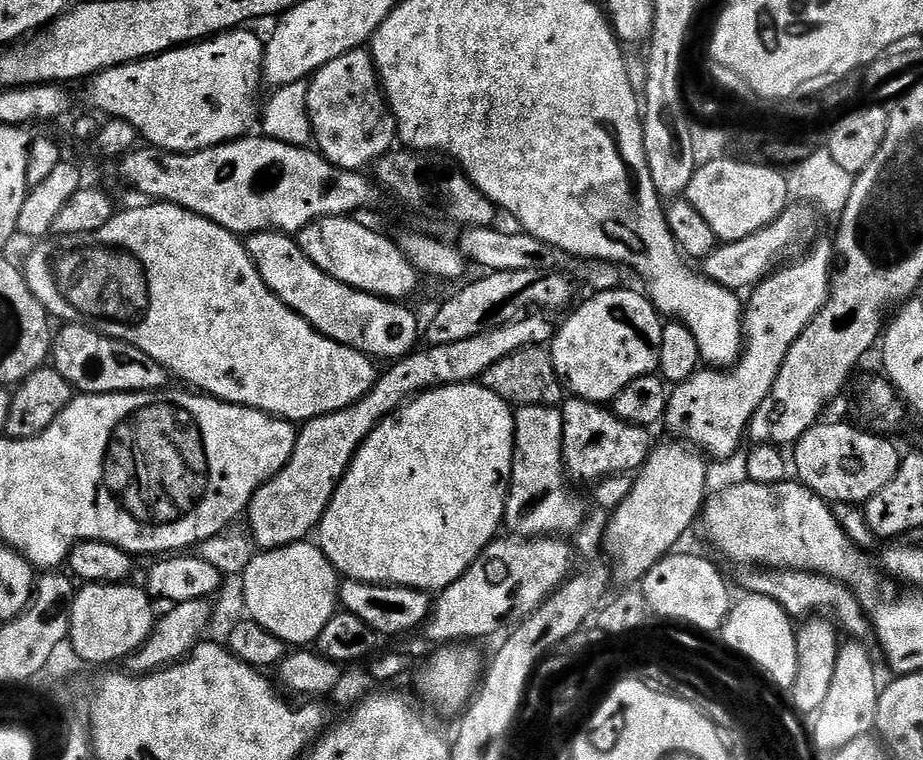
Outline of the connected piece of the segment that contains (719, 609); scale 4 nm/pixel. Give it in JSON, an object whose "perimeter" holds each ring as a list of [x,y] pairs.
{"perimeter":[[[663,556],[642,581],[642,591],[653,617],[665,616],[681,625],[699,628],[702,632],[715,633],[723,629],[733,597],[728,597],[728,584],[724,576],[708,560],[700,556]]]}

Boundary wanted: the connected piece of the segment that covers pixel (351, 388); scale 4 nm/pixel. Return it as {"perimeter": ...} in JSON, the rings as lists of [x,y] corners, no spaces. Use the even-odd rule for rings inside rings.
{"perimeter":[[[148,202],[145,208],[132,208],[129,212],[117,211],[102,230],[90,234],[78,234],[77,236],[58,236],[45,238],[33,243],[28,252],[28,257],[22,263],[22,271],[34,298],[42,302],[42,306],[48,312],[49,317],[60,319],[60,322],[69,324],[86,324],[97,332],[103,332],[105,336],[113,336],[116,340],[126,342],[142,354],[150,354],[154,362],[158,362],[173,377],[185,380],[185,385],[199,390],[201,393],[214,396],[226,404],[240,404],[243,408],[257,408],[259,412],[266,412],[270,416],[279,416],[280,419],[289,422],[307,422],[334,414],[346,406],[361,400],[374,386],[378,375],[377,365],[373,357],[363,356],[358,350],[350,346],[342,346],[330,338],[323,336],[318,329],[310,326],[290,306],[286,306],[276,295],[269,290],[266,282],[262,282],[262,274],[254,266],[250,258],[245,241],[237,233],[228,232],[214,221],[207,220],[193,212],[187,212],[177,204],[166,204],[160,202]]]}

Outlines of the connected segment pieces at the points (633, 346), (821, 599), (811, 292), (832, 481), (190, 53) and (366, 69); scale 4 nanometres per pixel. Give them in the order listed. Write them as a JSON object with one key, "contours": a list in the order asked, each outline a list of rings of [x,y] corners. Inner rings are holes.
{"contours":[[[[621,286],[611,292],[589,295],[589,300],[585,304],[577,303],[567,313],[569,316],[565,318],[564,325],[555,329],[550,341],[554,370],[561,384],[573,397],[590,400],[594,404],[611,402],[618,390],[622,390],[622,386],[634,382],[634,378],[651,376],[660,367],[660,347],[664,329],[662,317],[647,295],[640,293],[639,296],[636,292],[627,292],[626,288]]],[[[749,567],[740,576],[740,584],[745,593],[762,594],[774,598],[793,618],[816,617],[832,621],[837,629],[848,638],[864,638],[869,635],[870,621],[864,607],[856,601],[856,595],[845,584],[820,576],[817,572],[793,572],[783,568]],[[845,632],[845,633],[844,633]]],[[[831,239],[818,240],[803,253],[801,260],[793,259],[788,262],[793,264],[777,267],[771,276],[765,276],[747,293],[748,300],[746,296],[742,308],[744,347],[739,360],[723,370],[701,367],[686,382],[671,389],[663,423],[676,435],[673,437],[683,438],[712,460],[741,451],[740,443],[746,440],[748,424],[766,394],[770,394],[790,346],[794,346],[802,330],[810,326],[828,300],[834,271],[834,244]]],[[[817,422],[802,434],[790,452],[794,465],[794,476],[799,483],[818,494],[829,505],[856,504],[863,506],[894,474],[898,474],[902,463],[899,452],[884,434],[875,431],[863,432],[852,424],[824,424]]],[[[241,26],[232,28],[228,32],[220,32],[206,40],[201,40],[194,44],[186,44],[179,48],[172,48],[169,52],[164,52],[161,56],[149,56],[146,60],[135,60],[133,64],[117,64],[115,68],[107,68],[105,72],[97,72],[95,76],[87,81],[88,100],[96,108],[101,108],[108,118],[125,120],[134,126],[137,137],[145,145],[161,148],[164,152],[200,152],[204,148],[213,148],[216,144],[222,144],[229,140],[241,139],[253,127],[254,121],[258,116],[258,104],[256,108],[256,91],[262,88],[262,73],[264,70],[264,46],[265,41],[260,40],[254,33],[248,32],[247,27]]],[[[355,48],[352,52],[334,58],[334,62],[326,62],[314,74],[315,79],[320,79],[320,120],[318,116],[318,151],[339,168],[351,172],[368,170],[381,160],[387,152],[393,151],[397,143],[396,120],[384,98],[380,86],[380,78],[376,75],[376,64],[372,61],[371,51],[364,48]]]]}

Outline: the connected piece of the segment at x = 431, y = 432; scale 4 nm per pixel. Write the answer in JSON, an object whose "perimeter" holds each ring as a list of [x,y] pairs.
{"perimeter":[[[473,382],[471,384],[451,384],[450,386],[442,386],[441,388],[432,388],[428,392],[422,392],[418,396],[412,397],[407,404],[400,407],[399,410],[387,416],[386,419],[377,428],[365,438],[362,447],[356,451],[356,456],[352,460],[352,465],[346,470],[346,474],[342,478],[342,482],[337,486],[336,493],[332,496],[330,506],[324,512],[324,517],[320,520],[318,529],[318,547],[324,551],[326,558],[336,567],[337,573],[341,577],[350,580],[361,580],[367,584],[397,584],[400,588],[418,588],[429,594],[439,593],[441,588],[450,586],[458,578],[462,578],[462,574],[466,574],[468,567],[480,557],[482,550],[493,540],[497,539],[499,528],[504,524],[504,507],[508,501],[508,483],[512,481],[512,463],[514,462],[514,426],[516,425],[516,417],[514,415],[513,405],[508,404],[502,398],[498,398],[498,394],[494,394],[490,390],[484,388],[483,383]]]}

